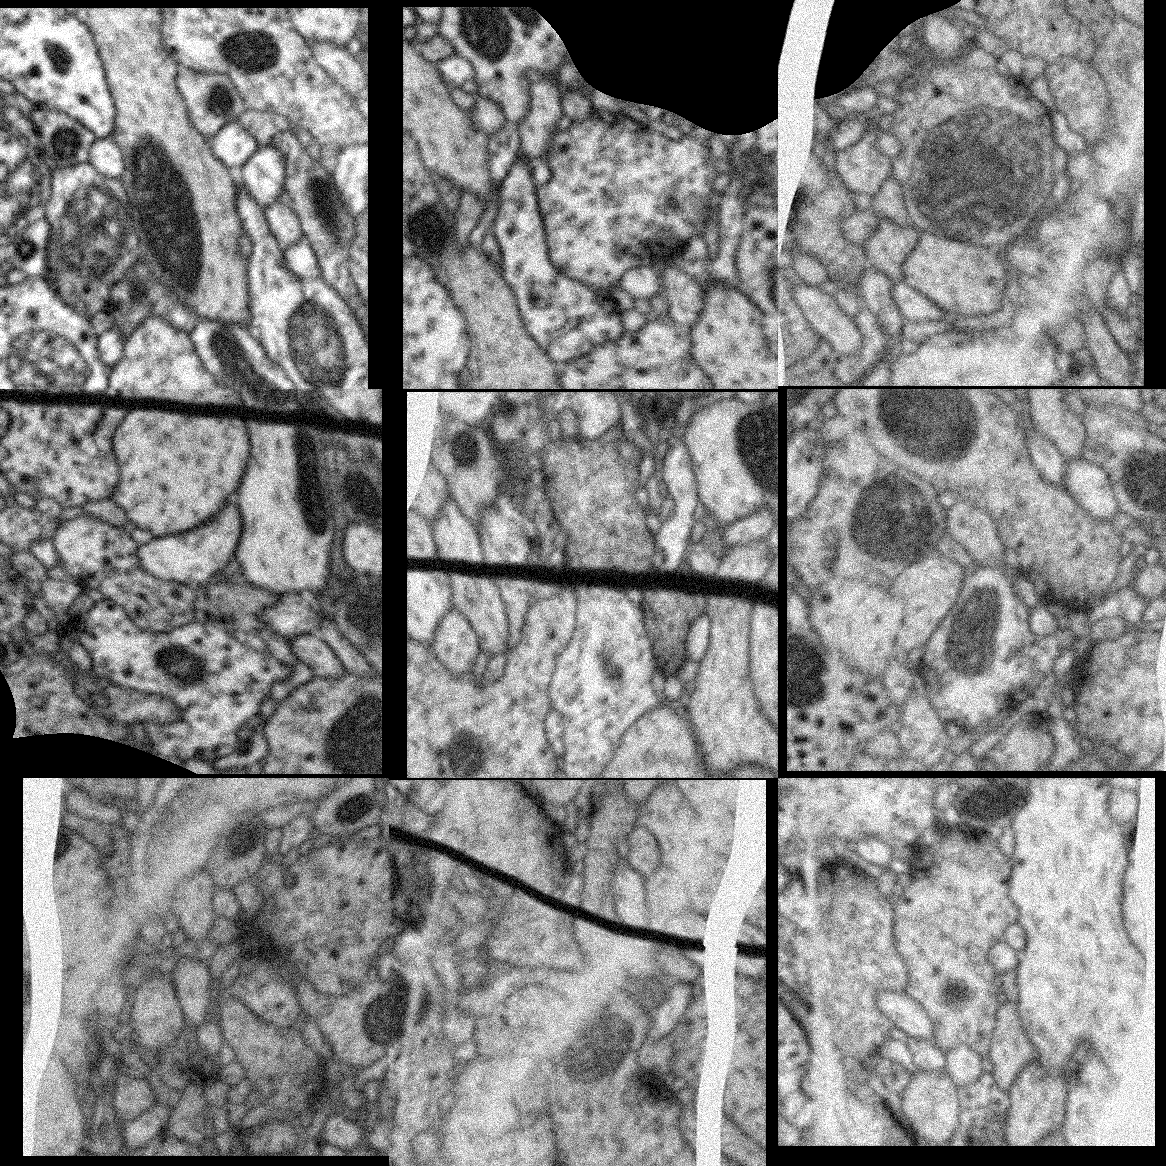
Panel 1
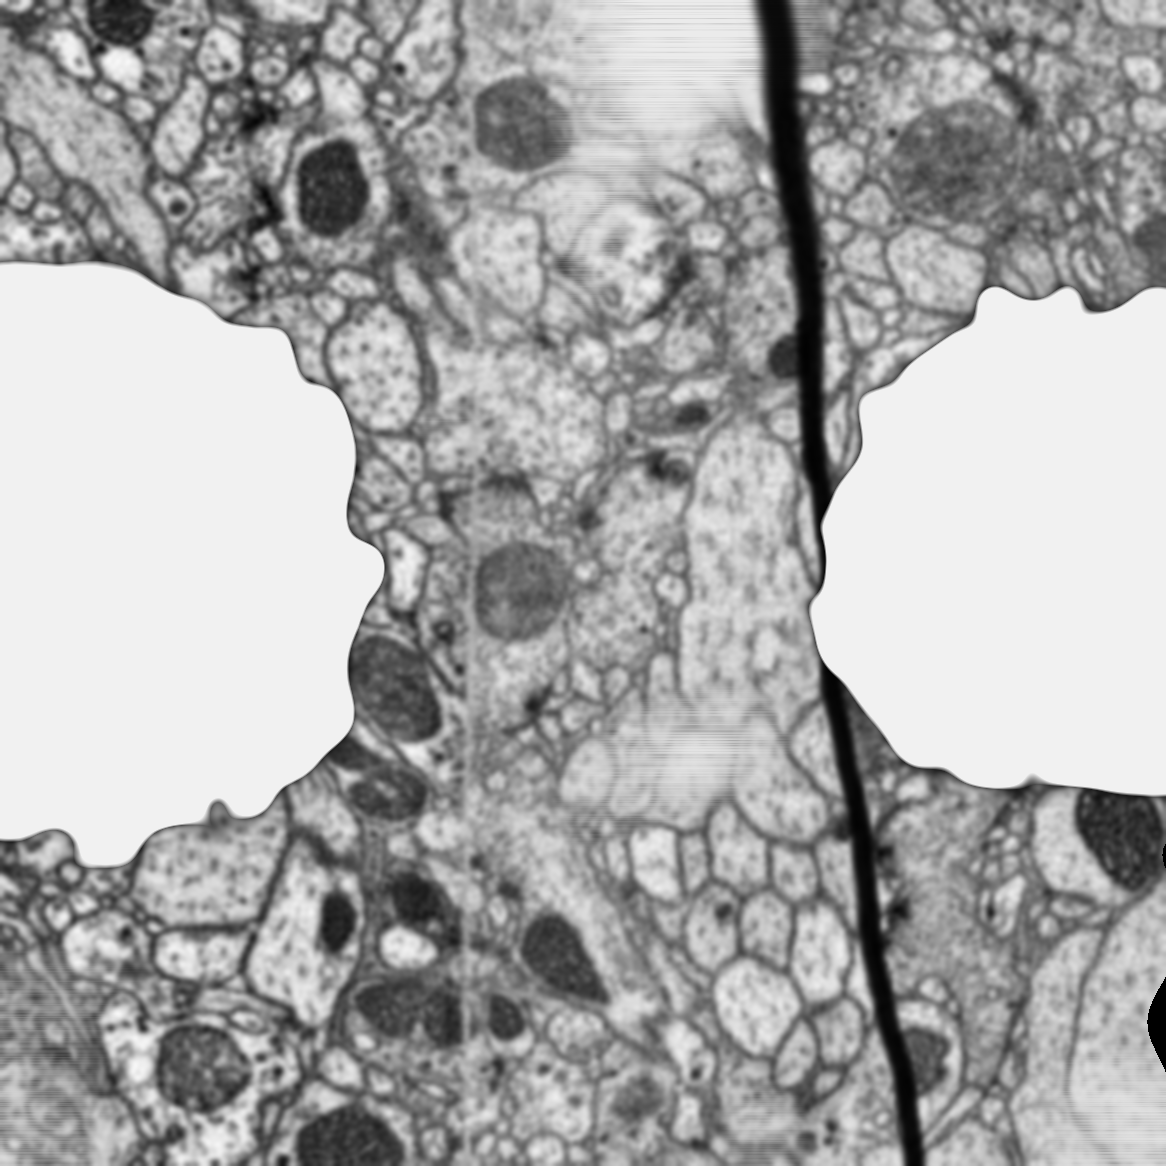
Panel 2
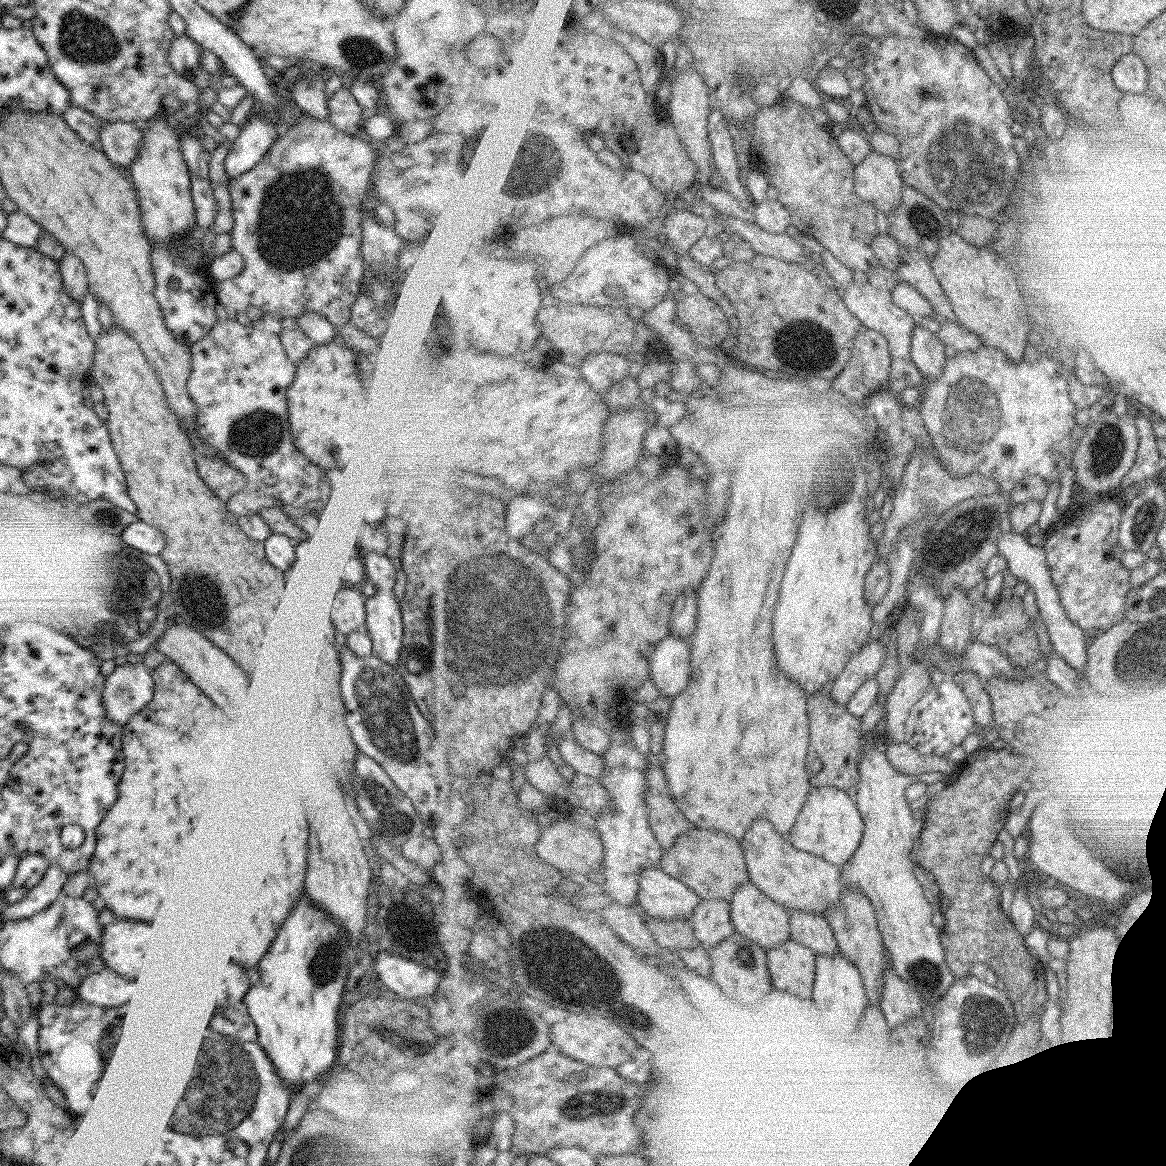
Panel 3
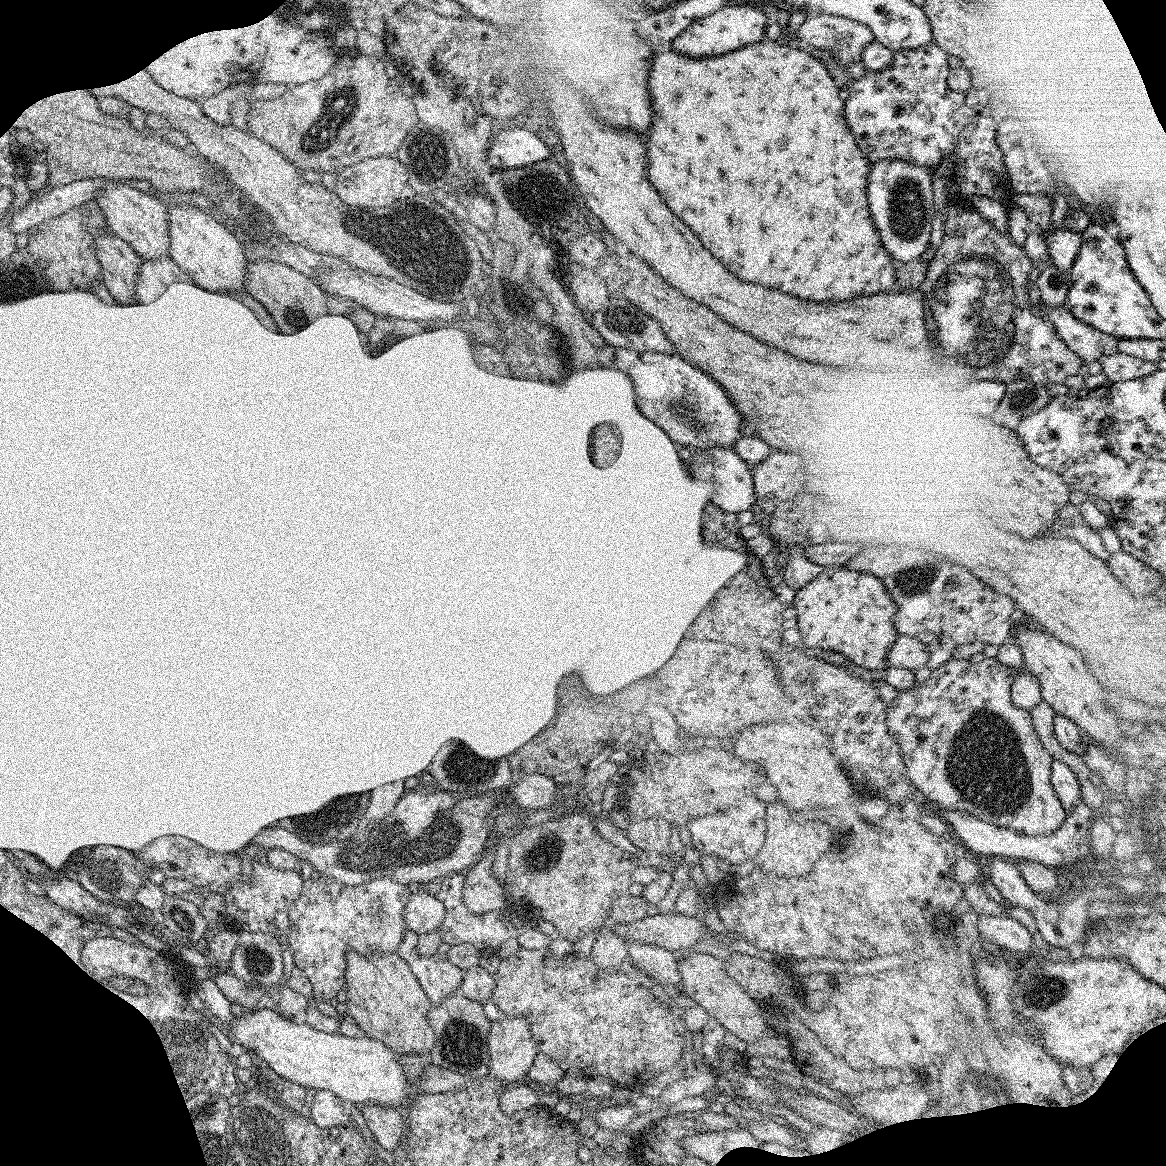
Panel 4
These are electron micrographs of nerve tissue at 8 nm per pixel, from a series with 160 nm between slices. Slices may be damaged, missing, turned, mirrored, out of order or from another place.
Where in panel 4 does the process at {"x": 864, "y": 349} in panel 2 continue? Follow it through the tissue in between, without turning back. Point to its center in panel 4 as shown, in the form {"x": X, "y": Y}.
{"x": 422, "y": 915}

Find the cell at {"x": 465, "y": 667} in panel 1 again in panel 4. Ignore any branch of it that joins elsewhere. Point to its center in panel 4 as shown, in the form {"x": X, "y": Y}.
{"x": 137, "y": 218}

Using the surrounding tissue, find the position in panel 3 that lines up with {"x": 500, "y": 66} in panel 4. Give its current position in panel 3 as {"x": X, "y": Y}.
{"x": 384, "y": 1066}

